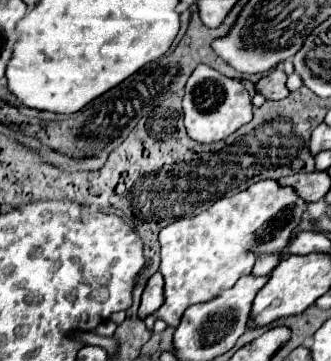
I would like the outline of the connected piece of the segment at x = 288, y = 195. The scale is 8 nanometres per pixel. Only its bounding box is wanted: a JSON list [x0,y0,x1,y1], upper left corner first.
[144,181,306,331]

